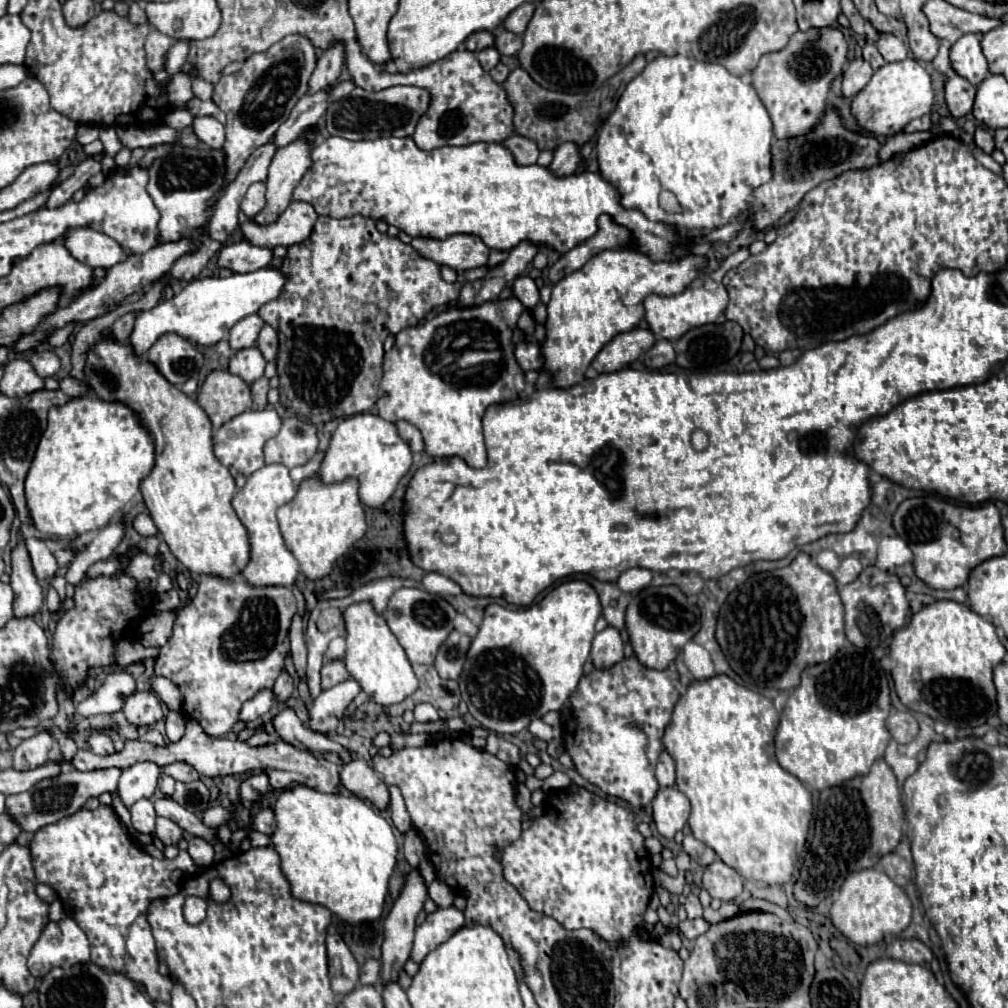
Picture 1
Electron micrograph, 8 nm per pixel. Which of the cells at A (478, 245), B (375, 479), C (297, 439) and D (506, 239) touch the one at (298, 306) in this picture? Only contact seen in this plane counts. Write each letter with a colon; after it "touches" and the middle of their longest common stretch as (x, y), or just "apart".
A: touches (424, 256)
B: touches (354, 414)
C: touches (305, 418)
D: touches (348, 216)

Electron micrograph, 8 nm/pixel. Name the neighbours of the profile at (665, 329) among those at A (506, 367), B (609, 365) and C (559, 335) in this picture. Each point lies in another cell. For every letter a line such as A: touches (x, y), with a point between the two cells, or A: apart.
A: apart
B: touches (652, 333)
C: touches (666, 294)

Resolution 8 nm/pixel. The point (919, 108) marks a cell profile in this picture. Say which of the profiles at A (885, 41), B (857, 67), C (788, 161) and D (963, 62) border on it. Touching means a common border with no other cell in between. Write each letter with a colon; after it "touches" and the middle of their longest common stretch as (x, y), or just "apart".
A: touches (898, 60)
B: touches (865, 85)
C: touches (866, 132)
D: apart

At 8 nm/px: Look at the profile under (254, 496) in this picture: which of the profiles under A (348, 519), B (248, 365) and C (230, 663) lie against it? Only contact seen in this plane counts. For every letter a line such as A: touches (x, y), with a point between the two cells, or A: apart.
A: touches (281, 532)
B: apart
C: touches (264, 586)

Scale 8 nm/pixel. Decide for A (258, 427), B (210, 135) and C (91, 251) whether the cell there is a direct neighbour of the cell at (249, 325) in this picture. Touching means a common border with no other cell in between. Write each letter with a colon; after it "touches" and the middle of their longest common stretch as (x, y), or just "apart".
A: apart
B: apart
C: apart

